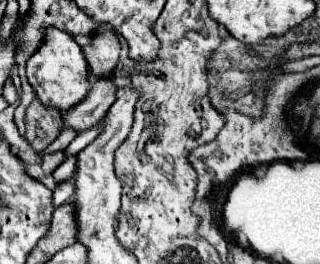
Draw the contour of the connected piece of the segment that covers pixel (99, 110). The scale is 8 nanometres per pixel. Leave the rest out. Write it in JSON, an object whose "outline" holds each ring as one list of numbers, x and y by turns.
{"outline":[[95,81,89,95,63,113,63,129,73,129,75,133,83,133,89,127,95,127,109,107,115,101,115,87,111,81]]}

